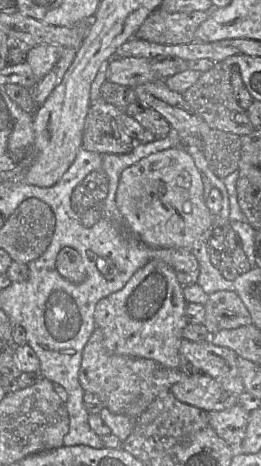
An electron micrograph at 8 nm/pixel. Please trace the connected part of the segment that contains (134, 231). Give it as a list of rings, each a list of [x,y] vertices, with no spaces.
[[[180,145],[150,154],[126,168],[119,178],[115,203],[123,218],[123,229],[149,247],[192,250],[199,237],[215,225],[216,216],[208,209],[204,197],[203,174]]]

